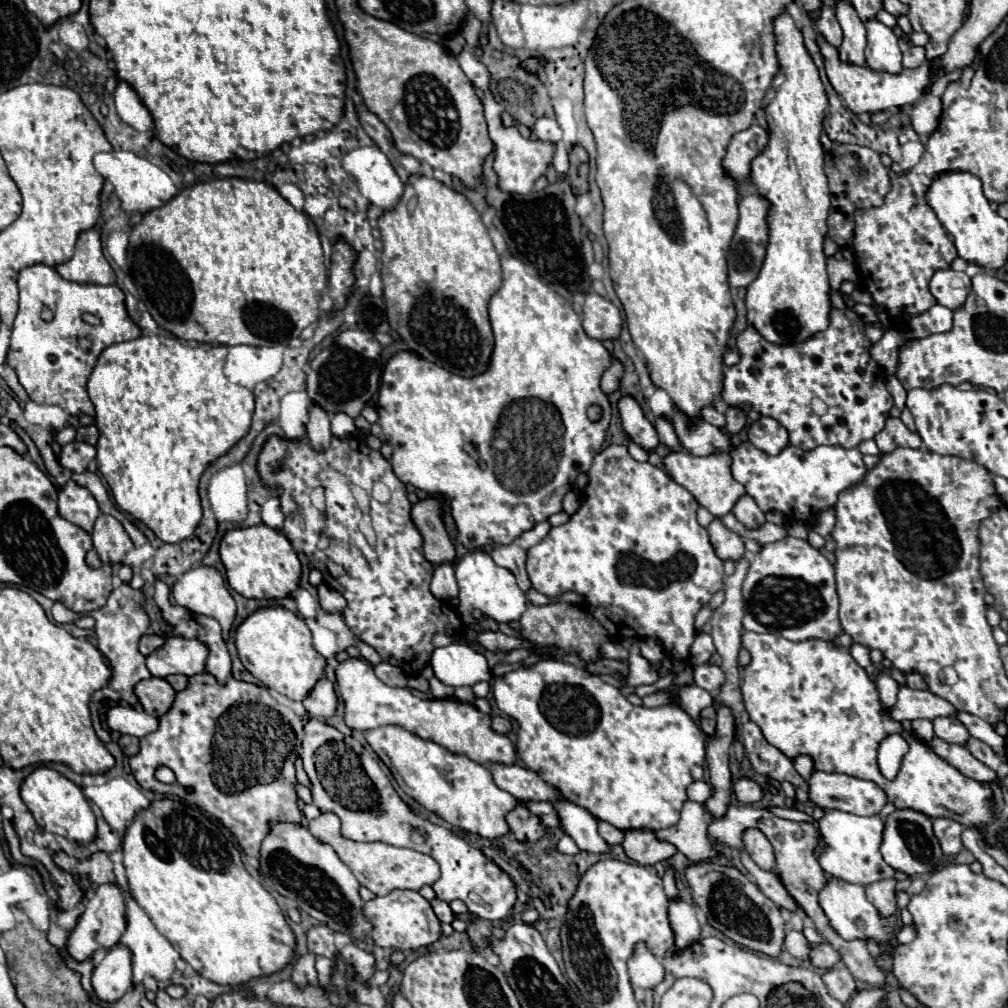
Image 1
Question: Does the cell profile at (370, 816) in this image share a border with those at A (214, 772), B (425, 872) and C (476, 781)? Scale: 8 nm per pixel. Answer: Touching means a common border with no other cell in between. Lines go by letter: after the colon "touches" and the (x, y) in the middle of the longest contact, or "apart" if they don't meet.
A: touches (302, 735)
B: touches (385, 843)
C: touches (450, 827)

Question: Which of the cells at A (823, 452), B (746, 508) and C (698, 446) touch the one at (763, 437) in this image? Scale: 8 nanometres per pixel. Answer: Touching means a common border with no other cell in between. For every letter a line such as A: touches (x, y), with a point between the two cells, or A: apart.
A: touches (762, 449)
B: apart
C: apart

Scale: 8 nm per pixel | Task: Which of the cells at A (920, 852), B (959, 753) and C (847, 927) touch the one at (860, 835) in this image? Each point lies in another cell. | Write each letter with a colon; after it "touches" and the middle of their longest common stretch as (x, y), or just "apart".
A: touches (881, 852)
B: apart
C: touches (845, 879)

